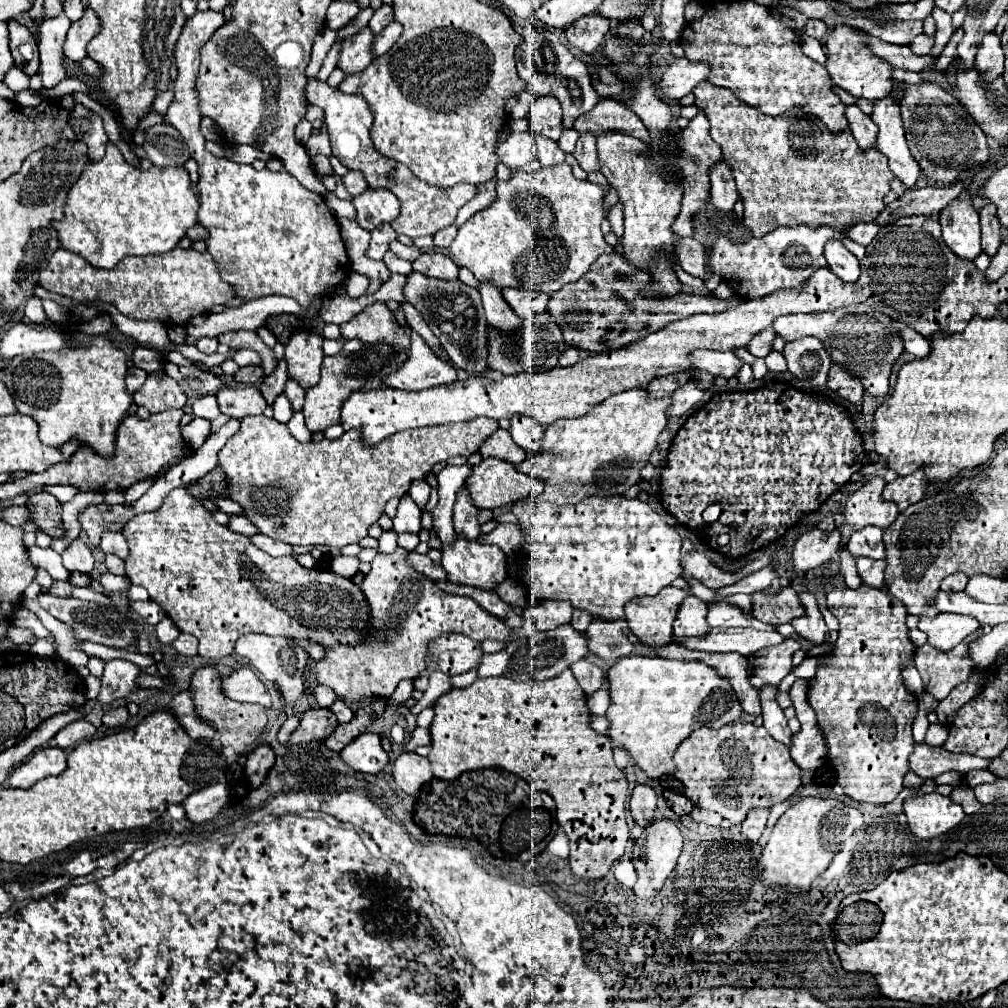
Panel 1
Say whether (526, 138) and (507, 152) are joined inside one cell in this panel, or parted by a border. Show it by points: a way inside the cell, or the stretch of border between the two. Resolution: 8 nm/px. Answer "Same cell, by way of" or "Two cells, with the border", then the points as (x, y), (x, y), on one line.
Same cell, by way of (518, 145)

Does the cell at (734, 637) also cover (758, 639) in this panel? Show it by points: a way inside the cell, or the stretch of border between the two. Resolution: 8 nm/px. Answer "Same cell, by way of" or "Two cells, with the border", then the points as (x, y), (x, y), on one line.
Same cell, by way of (746, 636)

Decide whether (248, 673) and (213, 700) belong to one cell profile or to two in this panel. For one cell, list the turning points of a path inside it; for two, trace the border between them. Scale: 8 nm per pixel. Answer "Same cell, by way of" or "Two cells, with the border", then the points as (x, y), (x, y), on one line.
Two cells, with the border (223, 677), (220, 685), (220, 690), (222, 691), (222, 694), (224, 696), (227, 696), (227, 699), (234, 700), (236, 702), (261, 704), (267, 709)

